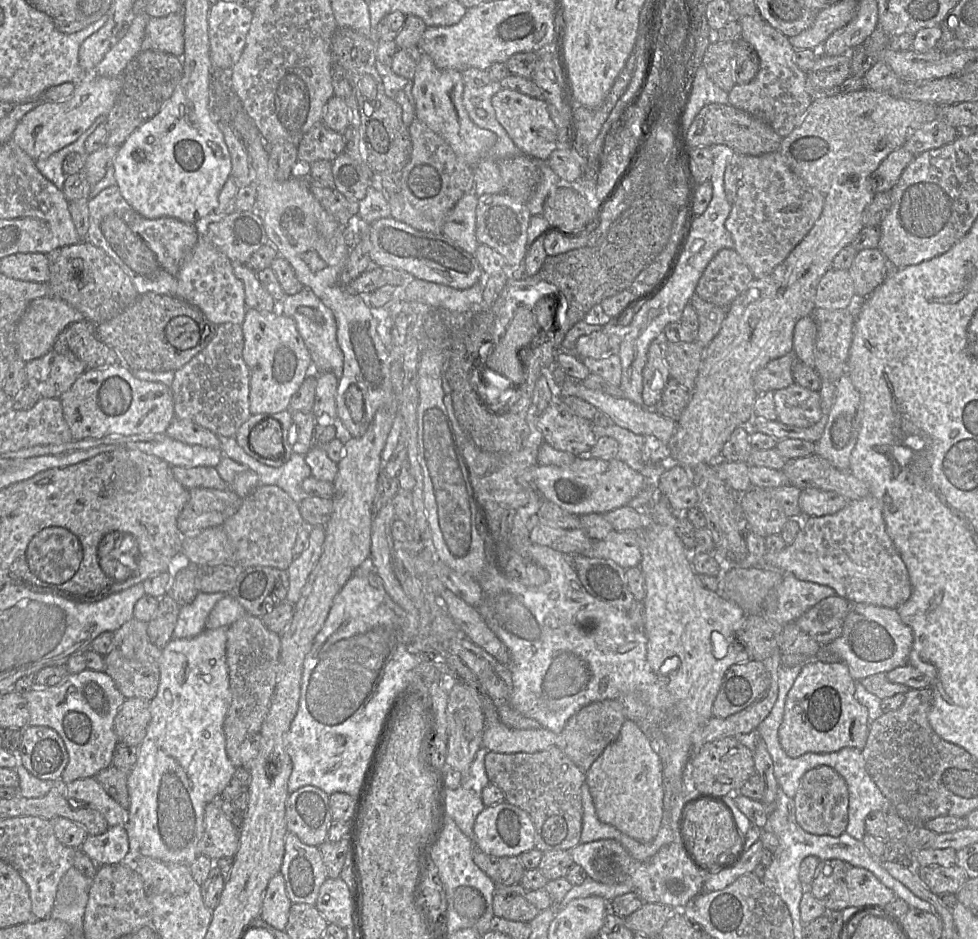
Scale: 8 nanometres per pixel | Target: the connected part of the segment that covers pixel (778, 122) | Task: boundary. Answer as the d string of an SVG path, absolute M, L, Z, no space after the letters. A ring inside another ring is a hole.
M760 14L738 19L741 38L750 43L759 57L759 70L747 84L735 84L728 92L729 104L766 122L782 138L788 136L803 120L812 102L807 75L793 59L789 38L772 27Z

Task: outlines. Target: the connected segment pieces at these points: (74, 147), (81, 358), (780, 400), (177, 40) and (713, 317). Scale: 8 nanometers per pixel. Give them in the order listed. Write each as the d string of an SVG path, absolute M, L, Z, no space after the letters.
M97 124L93 130L88 134L86 133L82 138L80 138L76 144L73 142L61 150L53 153L44 159L34 160L35 165L39 172L50 182L52 182L59 190L63 189L66 176L62 171L62 163L65 157L70 153L77 153L80 155L86 155L85 152L85 141L87 138L96 130L96 128L101 125Z
M84 319L71 323L57 336L52 349L75 358L86 368L118 364L117 352L97 338L95 325Z
M793 383L774 392L778 421L801 428L815 425L822 417L820 393Z
M183 13L150 17L145 28L142 50L160 51L181 57L184 51Z
M697 293L691 297L690 303L695 308L699 319L696 341L706 348L719 333L726 318L727 309L703 300Z

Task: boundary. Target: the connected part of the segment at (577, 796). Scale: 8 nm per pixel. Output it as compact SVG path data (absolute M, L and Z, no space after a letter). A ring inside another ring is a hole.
M554 745L546 750L534 752L534 753L501 753L489 751L485 756L485 770L489 782L497 785L505 794L505 801L515 805L525 812L527 812L535 826L535 847L540 849L542 852L547 852L550 850L571 850L580 843L581 833L582 833L582 818L583 818L583 806L582 806L582 796L581 787L586 781L586 772L582 771L557 745Z

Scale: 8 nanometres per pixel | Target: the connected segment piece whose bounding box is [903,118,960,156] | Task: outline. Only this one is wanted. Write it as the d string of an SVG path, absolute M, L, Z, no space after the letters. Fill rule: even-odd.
M936 118L913 132L903 146L917 156L927 150L951 143L959 133L957 128Z

